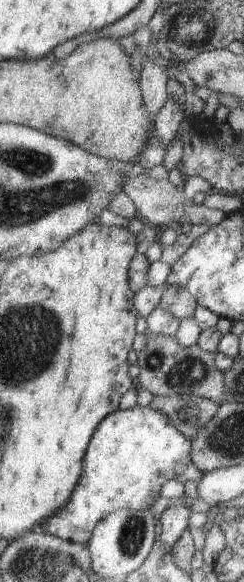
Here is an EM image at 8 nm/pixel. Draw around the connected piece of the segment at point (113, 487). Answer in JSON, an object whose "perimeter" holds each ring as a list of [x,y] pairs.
{"perimeter":[[[147,406],[116,410],[99,423],[84,454],[83,476],[67,504],[49,517],[41,531],[85,544],[96,524],[119,509],[149,510],[160,497],[163,485],[173,479],[182,484],[199,481],[204,472],[191,460],[192,439],[180,433],[159,411]]]}

